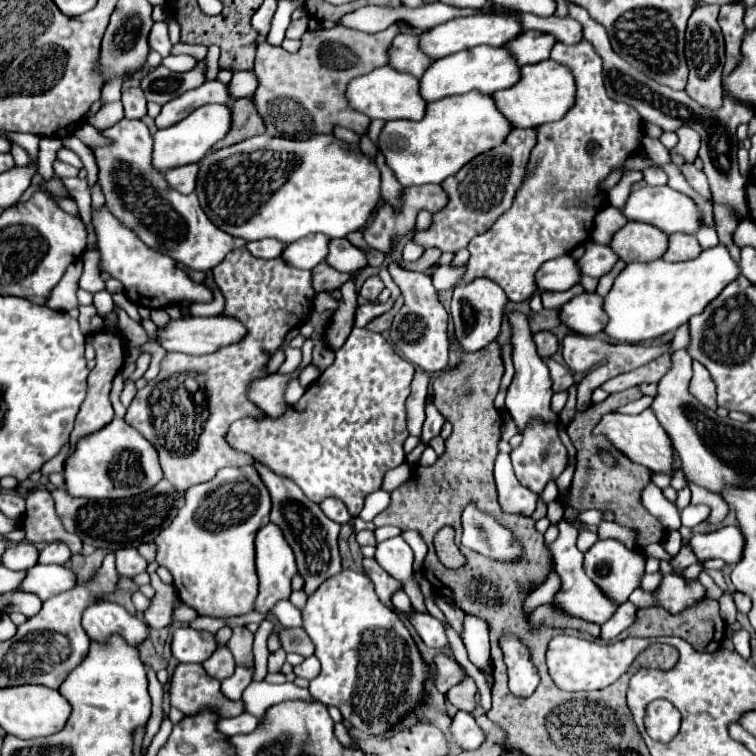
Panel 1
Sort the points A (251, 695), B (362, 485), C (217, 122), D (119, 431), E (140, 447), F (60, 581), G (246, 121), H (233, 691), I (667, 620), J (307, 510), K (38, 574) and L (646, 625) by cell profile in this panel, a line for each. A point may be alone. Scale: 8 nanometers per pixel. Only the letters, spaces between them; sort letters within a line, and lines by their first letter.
A
B
C
D E
F K
G
H
I L
J

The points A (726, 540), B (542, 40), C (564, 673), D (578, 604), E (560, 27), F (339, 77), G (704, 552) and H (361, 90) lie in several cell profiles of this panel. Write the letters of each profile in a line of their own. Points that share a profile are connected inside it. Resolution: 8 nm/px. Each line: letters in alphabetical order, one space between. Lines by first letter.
A G
B
C
D
E
F
H

